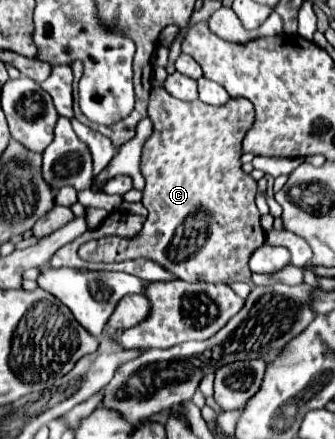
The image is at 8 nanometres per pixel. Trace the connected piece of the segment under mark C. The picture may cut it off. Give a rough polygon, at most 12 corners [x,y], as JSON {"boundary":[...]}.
{"boundary":[[149,96],[147,220],[79,248],[249,282],[253,106]]}

